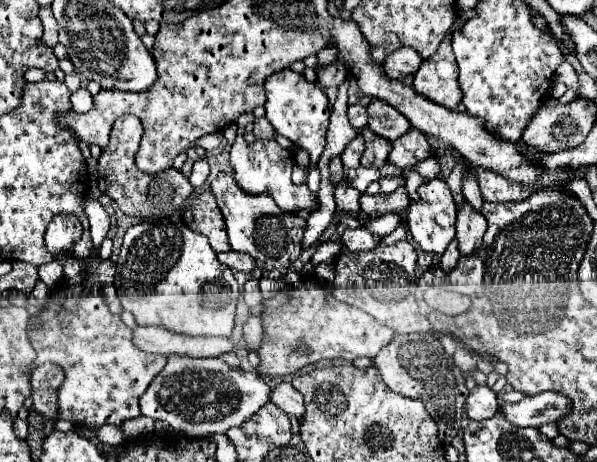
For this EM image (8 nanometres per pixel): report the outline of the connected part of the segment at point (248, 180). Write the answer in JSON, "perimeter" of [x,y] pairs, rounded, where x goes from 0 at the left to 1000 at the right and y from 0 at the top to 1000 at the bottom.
{"perimeter":[[[405,294],[395,299],[395,307],[385,320],[385,359],[392,368],[392,390],[409,416],[415,420],[449,420],[459,429],[466,450],[472,459],[499,459],[499,455],[529,455],[529,437],[519,420],[519,407],[513,398],[489,398],[489,338],[479,320],[469,320],[462,303],[425,303],[425,312],[415,312]]]}

